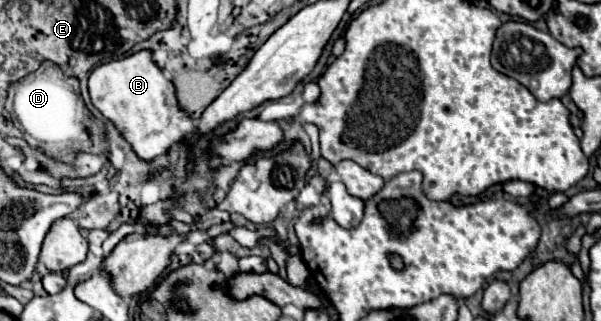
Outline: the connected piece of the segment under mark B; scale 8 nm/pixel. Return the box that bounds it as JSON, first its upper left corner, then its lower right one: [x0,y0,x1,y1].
[88,51,196,163]

